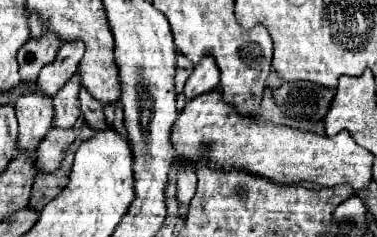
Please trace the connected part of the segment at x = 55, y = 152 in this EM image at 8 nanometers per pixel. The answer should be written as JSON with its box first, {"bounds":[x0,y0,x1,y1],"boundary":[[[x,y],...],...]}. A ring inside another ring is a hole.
{"bounds":[37,128,77,172],"boundary":[[[49,128],[47,134],[43,136],[43,142],[37,148],[37,170],[39,172],[53,172],[59,168],[61,160],[65,158],[67,148],[73,144],[77,138],[75,130],[59,130],[59,128]]]}

